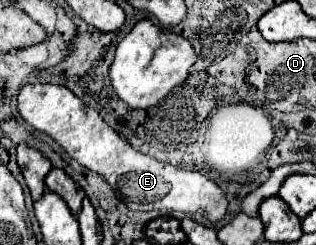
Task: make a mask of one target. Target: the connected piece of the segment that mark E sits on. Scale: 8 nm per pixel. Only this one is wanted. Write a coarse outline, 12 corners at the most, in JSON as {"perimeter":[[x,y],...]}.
{"perimeter":[[26,85],[18,111],[132,211],[226,215],[198,171],[136,151],[68,87]]}

